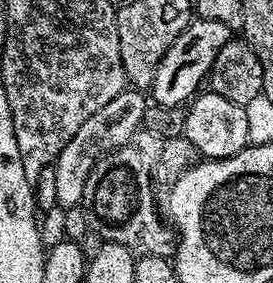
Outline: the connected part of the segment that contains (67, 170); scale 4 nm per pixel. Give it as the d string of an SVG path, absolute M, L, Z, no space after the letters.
M125 88L105 108L93 112L81 128L77 128L77 136L61 148L61 152L55 157L53 163L57 172L57 203L66 208L78 206L82 203L85 192L85 180L89 180L89 172L99 163L100 158L108 153L112 147L118 148L125 143L142 127L145 108L149 104L148 99L140 91L134 88Z

